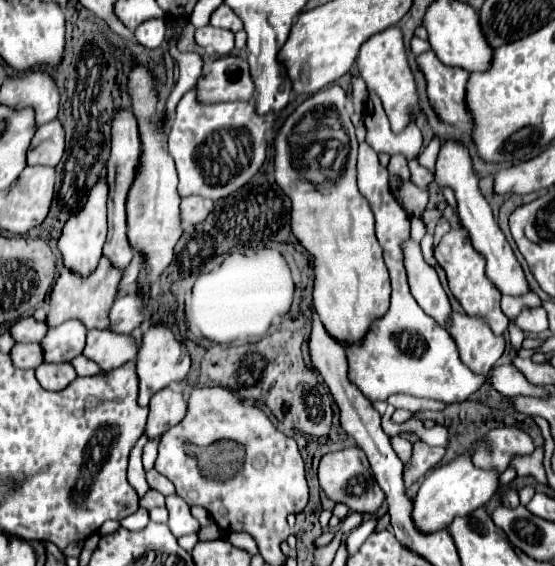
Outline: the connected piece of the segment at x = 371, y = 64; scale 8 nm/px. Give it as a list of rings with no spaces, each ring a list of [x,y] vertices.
[[[391,26],[383,32],[373,34],[369,40],[365,40],[359,48],[357,66],[359,66],[359,74],[365,80],[365,84],[369,86],[369,90],[379,94],[393,132],[401,132],[411,120],[415,120],[415,114],[419,110],[417,94],[415,94],[415,80],[413,80],[413,74],[407,64],[401,30],[397,26]]]

